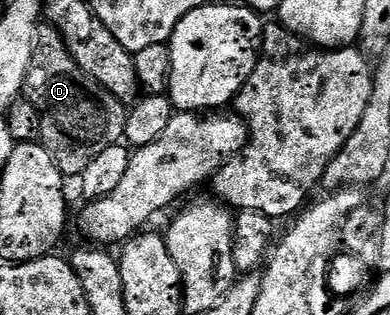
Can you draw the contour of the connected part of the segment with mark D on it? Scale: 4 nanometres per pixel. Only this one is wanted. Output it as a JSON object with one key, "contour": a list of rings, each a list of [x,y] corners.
{"contour":[[[49,23],[39,24],[34,34],[24,97],[40,115],[41,144],[67,178],[77,178],[100,151],[125,138],[127,106],[79,67],[62,36]]]}

